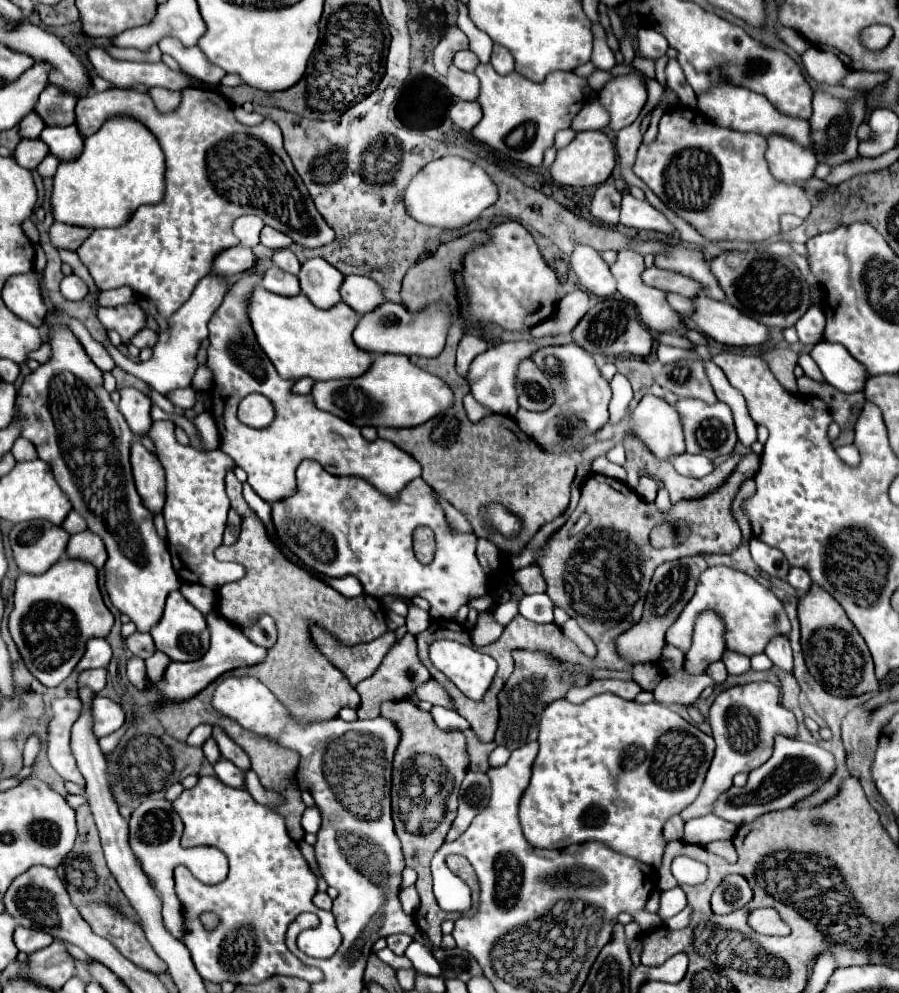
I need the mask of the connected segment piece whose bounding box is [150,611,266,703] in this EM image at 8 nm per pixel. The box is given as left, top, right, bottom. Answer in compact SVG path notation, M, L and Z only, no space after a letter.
M210 611L206 615L206 623L208 623L208 631L210 631L210 649L208 653L198 659L198 661L190 661L190 663L170 663L164 669L164 675L160 681L150 683L150 689L154 689L154 693L158 697L162 697L164 701L170 703L182 703L184 699L190 699L192 695L198 695L206 685L210 685L216 677L220 677L226 671L232 671L236 667L248 667L248 665L256 665L260 661L264 661L266 657L266 649L258 647L254 643L250 643L240 627L232 625L230 621L226 621L218 611Z

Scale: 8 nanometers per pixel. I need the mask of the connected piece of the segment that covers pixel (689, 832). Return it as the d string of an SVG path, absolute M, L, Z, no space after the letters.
M704 815L690 819L684 829L684 841L694 843L694 845L706 845L710 841L718 839L732 839L736 833L738 825L732 821L724 821L716 815Z

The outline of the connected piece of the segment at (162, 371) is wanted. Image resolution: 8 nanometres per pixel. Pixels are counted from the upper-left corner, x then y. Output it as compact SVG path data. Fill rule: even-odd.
M208 273L204 279L200 279L200 283L196 285L192 297L168 319L168 331L160 333L158 343L154 345L154 355L150 361L146 363L134 363L130 359L126 359L114 345L110 345L110 341L102 343L104 349L110 353L110 357L116 361L116 365L136 377L140 377L142 381L146 381L148 385L152 385L152 389L156 389L158 393L166 395L172 389L180 389L180 387L188 387L194 371L198 367L196 363L196 351L200 347L200 341L208 337L208 321L212 317L212 313L220 307L224 295L228 293L230 283L226 277L216 275L216 273Z

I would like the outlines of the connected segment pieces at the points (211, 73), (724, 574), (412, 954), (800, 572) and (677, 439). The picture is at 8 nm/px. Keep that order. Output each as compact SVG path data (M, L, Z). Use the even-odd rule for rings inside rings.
M172 37L160 39L158 47L162 53L174 57L184 73L188 73L198 81L204 81L208 85L218 85L220 79L226 75L224 71L220 71L220 67L210 65L198 47L184 47L178 39Z
M708 567L696 585L696 593L690 599L690 603L684 607L676 623L666 631L666 641L680 647L682 651L688 651L692 644L692 631L696 617L712 609L724 619L724 641L728 651L742 653L746 657L764 653L764 647L776 637L776 635L790 635L790 621L786 617L782 601L764 585L760 585L750 575L744 575L742 571L736 571L732 567Z
M412 941L408 945L406 957L412 961L412 965L414 965L414 969L418 973L424 973L424 975L440 975L442 973L440 963L432 957L432 953L424 945L420 945L416 941Z
M792 567L792 569L790 569L786 581L788 581L796 591L800 591L800 593L806 593L806 591L810 589L810 585L812 585L810 575L808 575L804 569L798 569L798 567Z
M644 395L640 399L640 403L634 409L630 409L620 423L606 425L602 431L598 431L596 439L598 441L614 439L616 443L622 443L622 439L626 435L638 437L648 447L648 451L652 451L652 455L656 459L670 459L672 455L684 453L684 435L682 435L682 425L680 425L678 411L672 405L668 405L664 399L654 397L654 395Z

